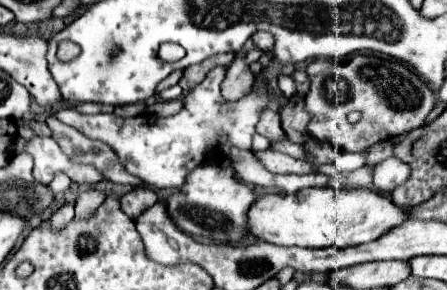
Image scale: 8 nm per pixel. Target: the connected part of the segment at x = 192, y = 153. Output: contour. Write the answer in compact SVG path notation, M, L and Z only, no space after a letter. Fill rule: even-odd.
M226 67L212 69L202 81L196 85L188 97L184 97L184 109L172 117L152 117L148 113L138 117L116 117L112 113L98 113L98 115L82 115L76 109L60 109L58 119L90 139L106 143L118 155L124 169L142 179L146 185L156 189L180 189L182 181L186 181L186 173L190 169L214 161L214 153L208 149L212 143L220 143L220 133L226 133L232 145L242 149L250 149L252 135L256 133L254 125L262 109L268 105L270 95L266 93L262 83L254 85L254 91L236 103L224 101L220 95L220 83L224 79Z

